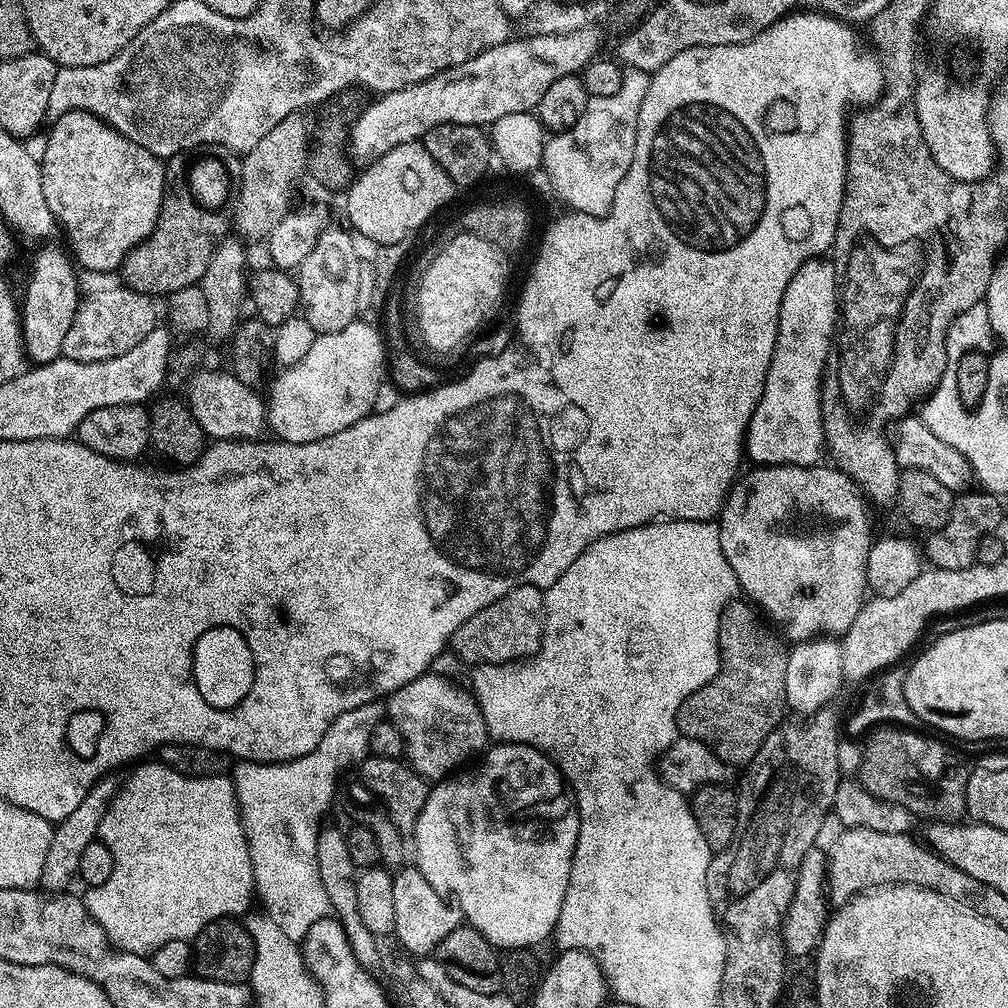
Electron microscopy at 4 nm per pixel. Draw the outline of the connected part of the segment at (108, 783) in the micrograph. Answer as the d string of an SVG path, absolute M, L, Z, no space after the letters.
M117 775L101 776L100 780L87 792L86 798L78 804L70 816L59 821L52 831L49 853L46 854L46 866L43 867L39 885L50 894L67 891L72 880L79 873L82 853L86 846L92 844L99 835L100 824L106 810L120 789Z

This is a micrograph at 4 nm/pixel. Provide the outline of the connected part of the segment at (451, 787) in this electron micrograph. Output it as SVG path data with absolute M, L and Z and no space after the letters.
M496 742L483 753L482 759L484 761L481 764L473 763L467 770L457 771L455 774L431 785L426 798L426 806L422 806L422 814L418 814L416 828L410 837L411 843L416 843L414 864L430 882L430 886L434 886L434 890L441 892L445 898L451 898L456 907L460 909L461 917L471 927L479 930L497 950L528 950L533 947L531 944L542 943L547 936L549 939L556 931L558 914L562 910L562 902L566 898L566 886L570 882L570 866L578 842L580 815L576 812L576 802L569 785L561 776L559 768L543 752L531 748L529 744L501 744Z

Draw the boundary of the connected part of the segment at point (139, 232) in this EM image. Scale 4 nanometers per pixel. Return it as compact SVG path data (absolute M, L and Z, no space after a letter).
M68 112L55 117L56 125L44 144L44 157L39 157L42 191L53 211L57 225L72 243L71 255L81 269L88 272L112 272L152 233L158 222L166 191L166 168L161 157L138 146L118 130L91 116L88 112Z

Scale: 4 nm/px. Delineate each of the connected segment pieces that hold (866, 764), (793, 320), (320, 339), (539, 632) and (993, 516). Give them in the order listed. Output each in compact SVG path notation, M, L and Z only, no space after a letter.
M880 726L863 741L864 757L860 760L858 773L860 785L870 790L870 794L910 810L913 817L925 816L928 822L959 821L968 811L966 782L969 769L944 760L943 750L934 741L912 731L916 730Z
M816 257L803 263L787 283L779 311L779 332L775 352L767 371L762 398L755 407L745 436L745 455L756 466L792 464L815 467L826 452L824 420L821 418L820 394L827 361L832 352L839 317L839 291L835 264Z
M353 320L341 332L317 335L306 356L296 365L285 367L281 376L271 381L272 393L266 396L267 423L279 439L288 444L321 440L354 426L372 412L374 398L378 398L378 386L386 380L386 343L379 327L363 324L362 320Z
M521 584L511 588L505 596L490 602L482 610L475 612L452 635L451 651L456 651L473 666L485 664L510 664L517 658L536 655L540 640L544 637L544 592Z
M961 491L953 499L946 526L942 526L936 532L927 533L928 545L923 545L922 552L931 567L942 570L966 570L972 567L976 563L978 542L1001 531L1000 523L1004 520L1004 508L1000 505L1001 497L995 492L972 491Z

